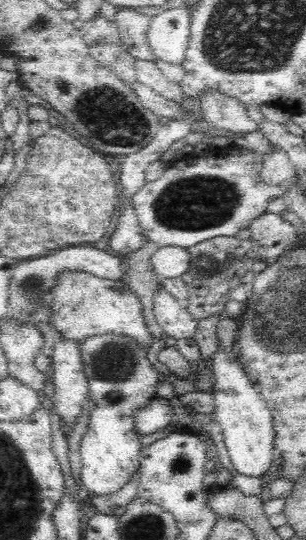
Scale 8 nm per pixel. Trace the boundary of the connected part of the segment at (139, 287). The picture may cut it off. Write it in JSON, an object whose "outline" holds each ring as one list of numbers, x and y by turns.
{"outline":[[146,239,140,250,127,257,129,260,129,272,126,274,127,281,125,284,129,289,137,294,144,307,145,317,148,319,149,331,153,334,154,341,159,338,166,338,163,329,155,323,153,316,153,294,157,292,159,278,155,277,151,265,152,253,157,250,157,245]]}

